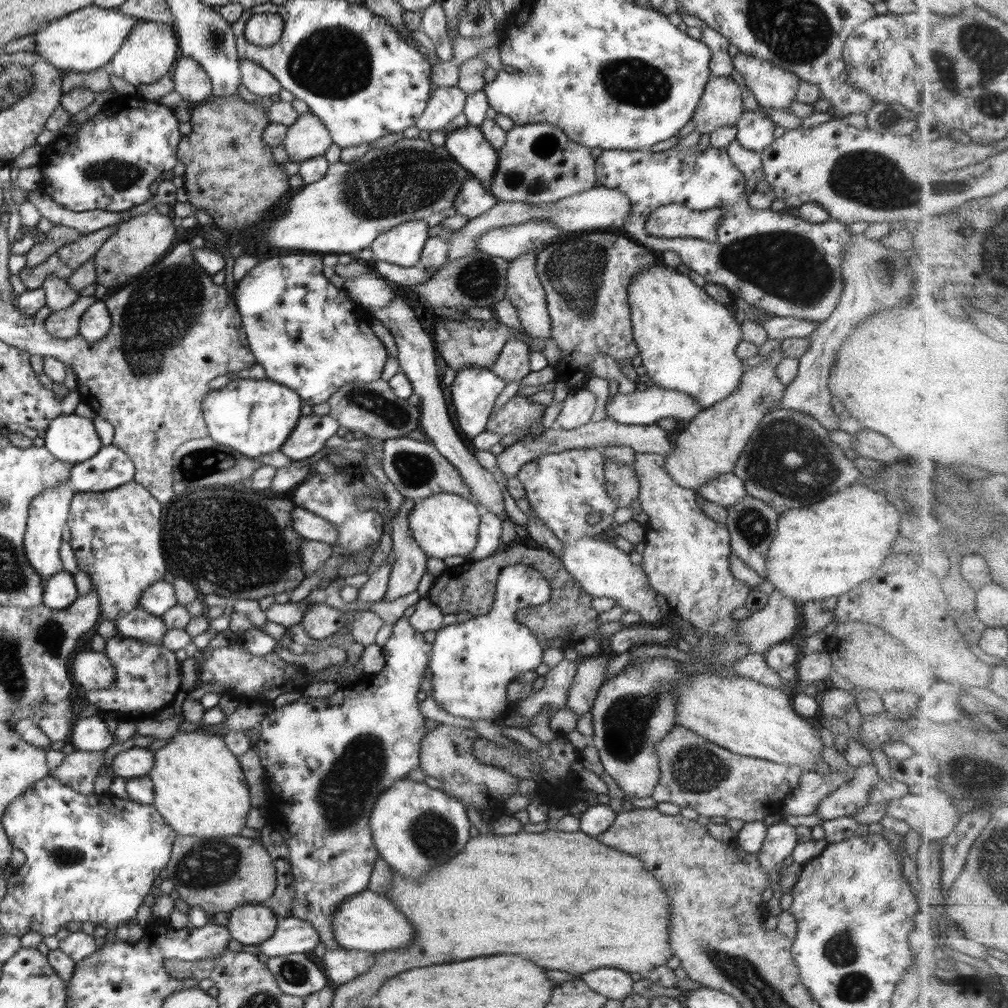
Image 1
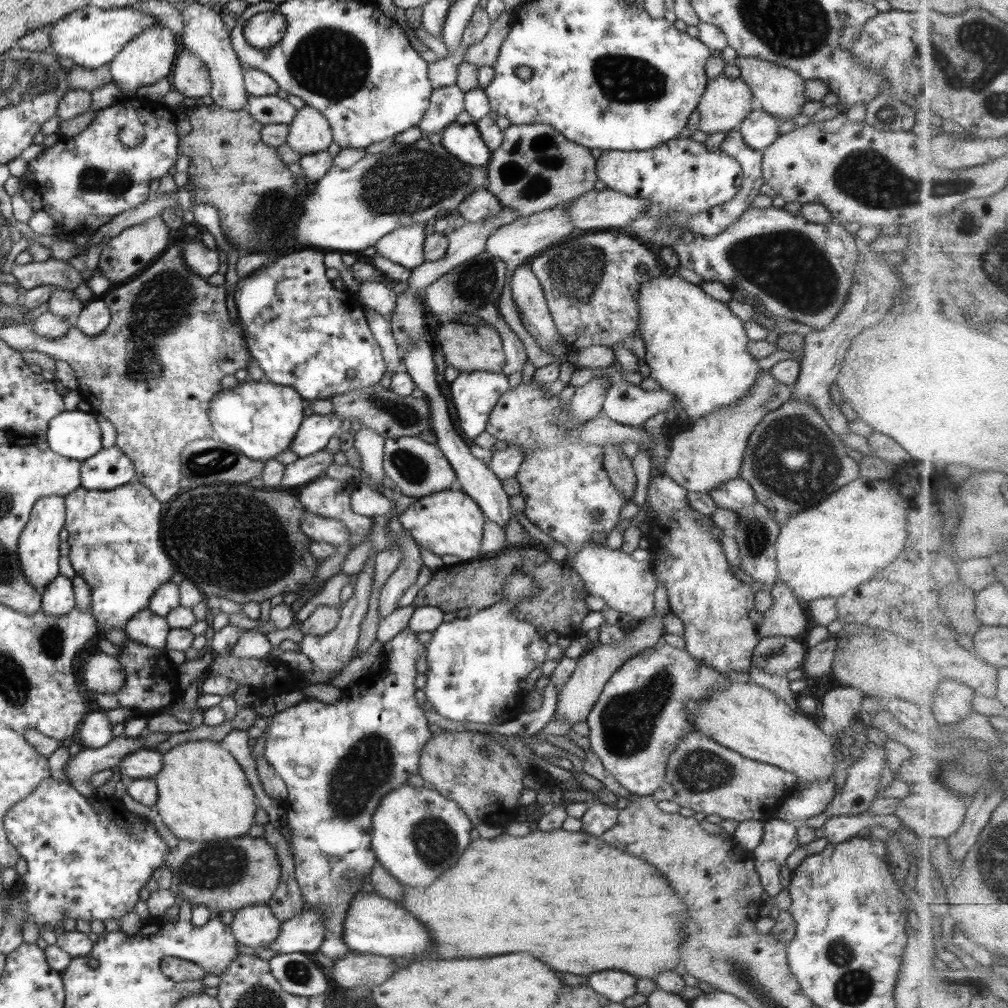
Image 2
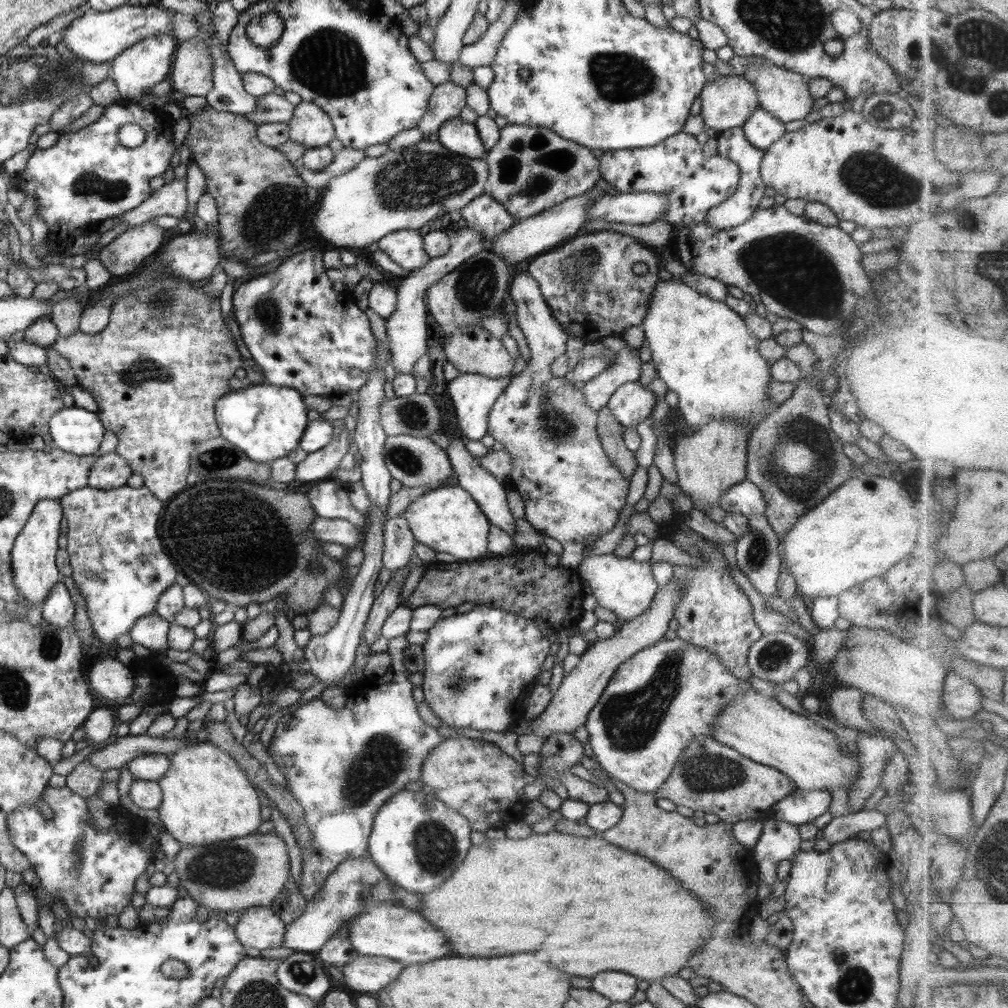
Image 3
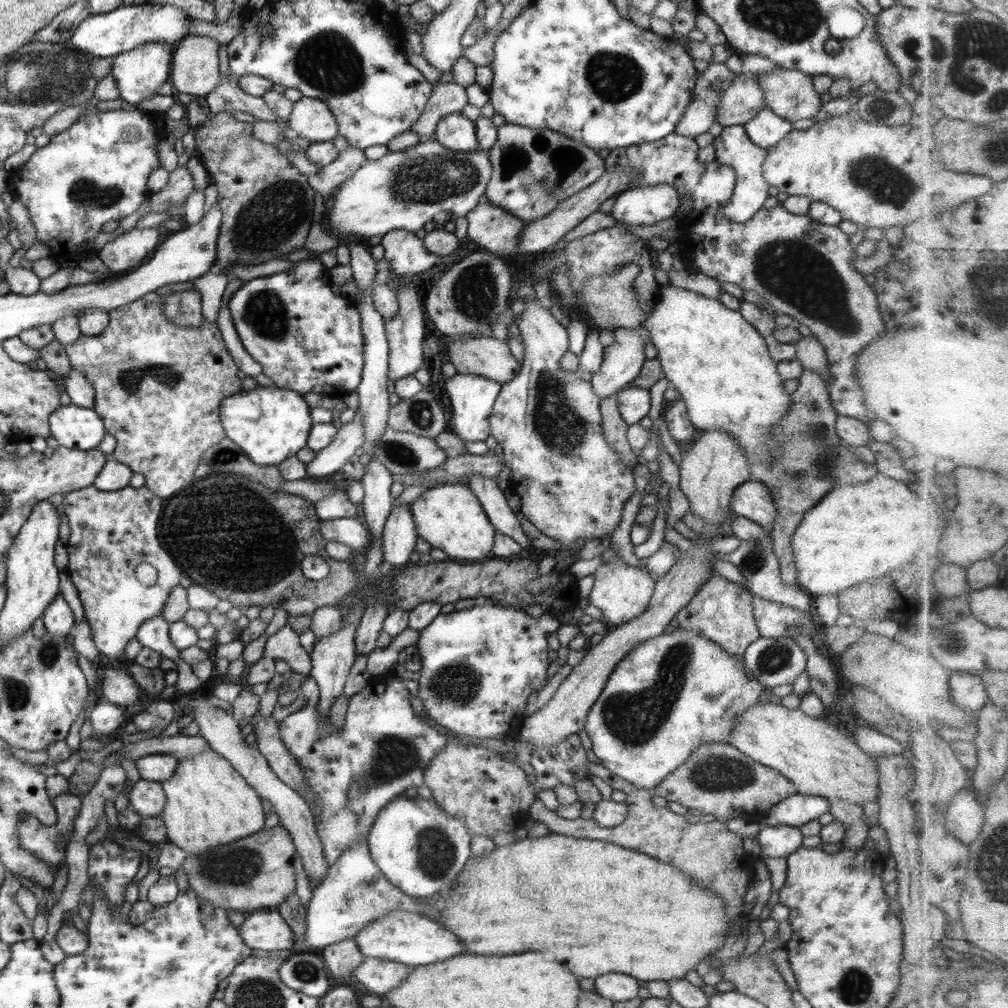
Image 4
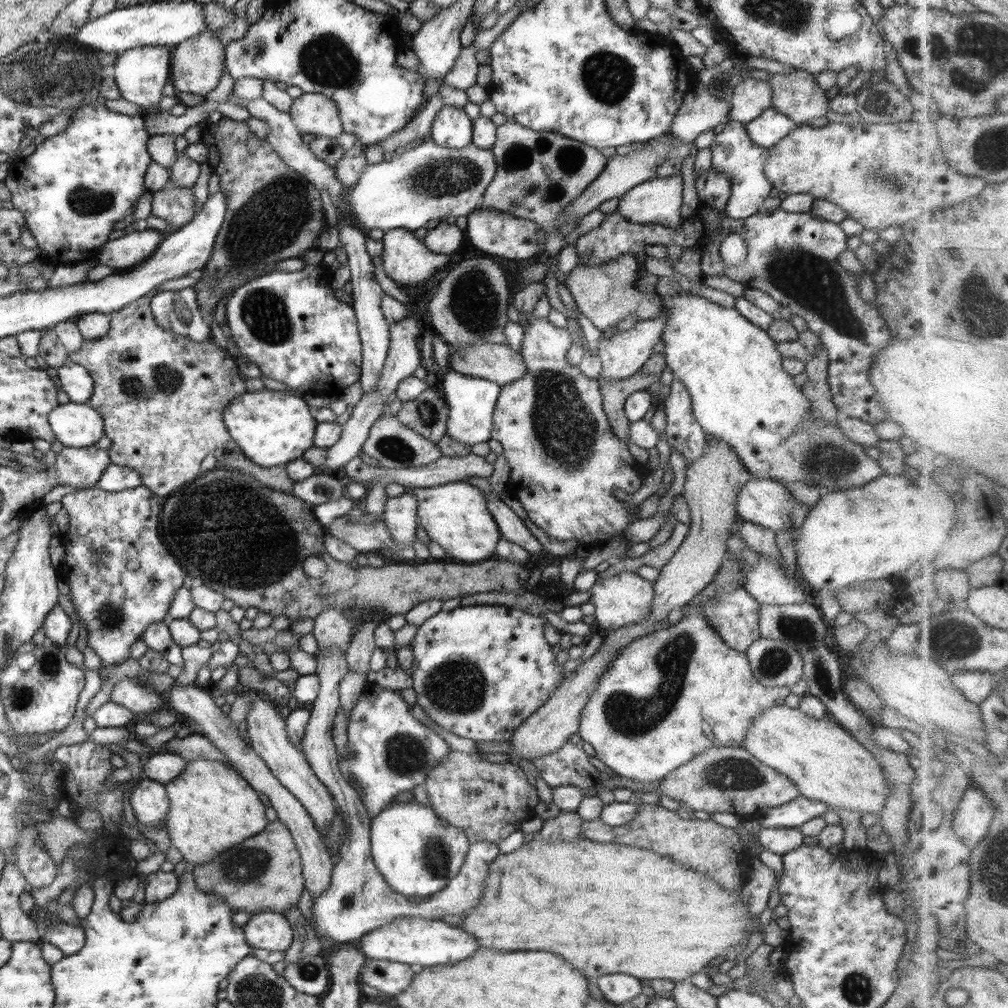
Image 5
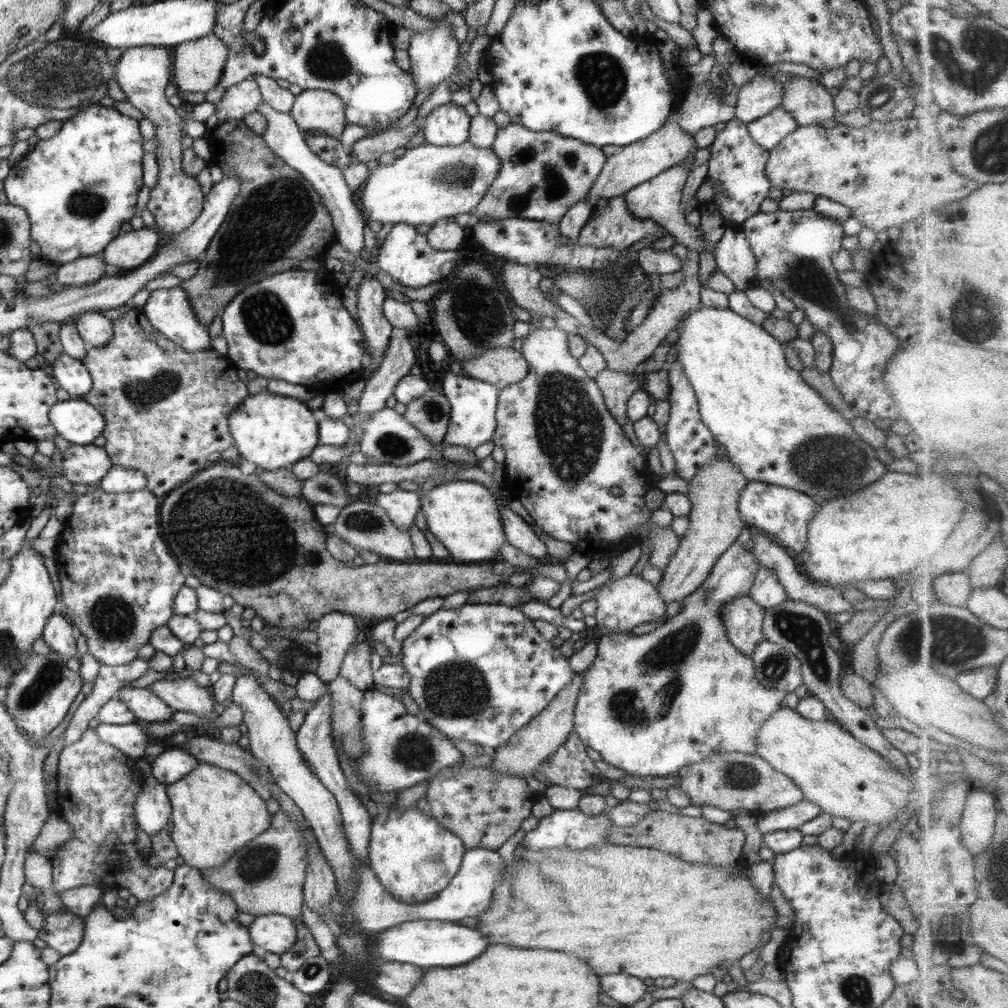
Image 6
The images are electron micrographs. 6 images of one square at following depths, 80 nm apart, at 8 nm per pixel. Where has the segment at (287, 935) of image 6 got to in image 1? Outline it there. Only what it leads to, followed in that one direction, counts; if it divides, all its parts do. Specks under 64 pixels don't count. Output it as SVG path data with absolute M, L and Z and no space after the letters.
M246 903L229 911L228 927L232 940L258 945L275 933L278 918L267 904Z

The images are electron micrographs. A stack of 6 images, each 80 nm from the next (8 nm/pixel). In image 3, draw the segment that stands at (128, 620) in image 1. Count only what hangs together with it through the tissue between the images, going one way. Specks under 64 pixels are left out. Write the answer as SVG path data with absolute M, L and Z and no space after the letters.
M153 613L138 619L129 634L135 644L140 644L152 652L167 654L169 626L170 623Z

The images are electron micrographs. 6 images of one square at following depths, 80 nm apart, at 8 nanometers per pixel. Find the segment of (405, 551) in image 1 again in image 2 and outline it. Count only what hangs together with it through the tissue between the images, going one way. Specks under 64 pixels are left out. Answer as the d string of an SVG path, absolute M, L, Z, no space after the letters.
M410 532L399 540L403 557L396 571L386 580L384 588L378 596L378 617L382 621L386 616L398 609L400 598L406 594L410 586L417 582L421 566L424 565L420 556L420 545L411 537Z

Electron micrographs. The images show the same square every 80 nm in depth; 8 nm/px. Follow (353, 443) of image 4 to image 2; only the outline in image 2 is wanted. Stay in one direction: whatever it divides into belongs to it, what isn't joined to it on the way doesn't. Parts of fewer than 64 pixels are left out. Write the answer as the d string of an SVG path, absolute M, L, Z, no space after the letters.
M322 449L314 454L299 458L296 462L287 464L284 478L278 488L294 488L316 480L326 474L328 466L335 464L335 453Z

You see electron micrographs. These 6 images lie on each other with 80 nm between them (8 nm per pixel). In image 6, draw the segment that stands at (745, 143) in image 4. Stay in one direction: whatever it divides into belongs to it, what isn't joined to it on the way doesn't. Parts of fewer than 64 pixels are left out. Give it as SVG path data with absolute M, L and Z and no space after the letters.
M737 119L730 120L726 124L726 128L716 134L714 143L709 146L709 149L711 152L707 163L707 178L715 180L717 190L719 190L712 198L713 203L716 204L716 208L720 210L720 214L722 214L727 224L739 226L751 216L759 213L761 202L768 196L770 188L773 187L765 174L769 151L754 143L754 140L752 140L748 133L747 124Z

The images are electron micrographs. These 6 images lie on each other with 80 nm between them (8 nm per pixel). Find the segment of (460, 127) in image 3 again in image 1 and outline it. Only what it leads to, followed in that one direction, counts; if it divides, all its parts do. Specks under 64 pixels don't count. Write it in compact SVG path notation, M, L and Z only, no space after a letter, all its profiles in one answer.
M479 127L450 128L444 148L466 172L489 188L498 170L498 151L488 143Z

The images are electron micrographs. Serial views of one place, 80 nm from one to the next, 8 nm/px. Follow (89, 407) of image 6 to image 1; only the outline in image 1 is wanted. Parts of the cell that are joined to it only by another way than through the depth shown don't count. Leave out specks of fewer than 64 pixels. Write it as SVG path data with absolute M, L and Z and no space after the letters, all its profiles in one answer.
M76 413L62 414L43 434L45 447L64 462L81 463L103 448L92 420Z

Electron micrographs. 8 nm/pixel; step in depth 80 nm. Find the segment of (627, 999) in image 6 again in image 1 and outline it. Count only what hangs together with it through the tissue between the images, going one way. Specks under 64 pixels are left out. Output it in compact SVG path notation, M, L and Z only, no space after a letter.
M598 968L580 976L594 992L610 1000L624 1000L633 992L634 980L629 972L617 968Z

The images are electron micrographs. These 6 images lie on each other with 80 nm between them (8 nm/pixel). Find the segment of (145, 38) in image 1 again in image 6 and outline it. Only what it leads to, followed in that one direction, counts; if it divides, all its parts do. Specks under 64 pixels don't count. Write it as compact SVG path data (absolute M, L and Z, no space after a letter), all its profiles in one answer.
M137 46L125 49L122 56L115 64L115 80L126 94L126 102L136 107L144 119L154 123L158 141L158 181L151 188L149 199L145 208L154 215L156 226L154 230L170 237L180 235L186 229L194 225L196 218L200 216L205 201L205 194L196 177L186 176L182 170L182 138L186 137L185 128L182 128L182 118L178 110L168 102L165 95L166 87L170 82L170 70L172 70L172 58L166 47Z

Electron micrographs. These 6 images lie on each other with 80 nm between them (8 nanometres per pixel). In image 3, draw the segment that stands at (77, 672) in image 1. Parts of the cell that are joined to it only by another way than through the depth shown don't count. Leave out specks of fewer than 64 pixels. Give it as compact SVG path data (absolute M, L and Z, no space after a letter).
M106 656L90 665L90 686L93 686L101 700L121 700L134 692L133 670L118 658Z

